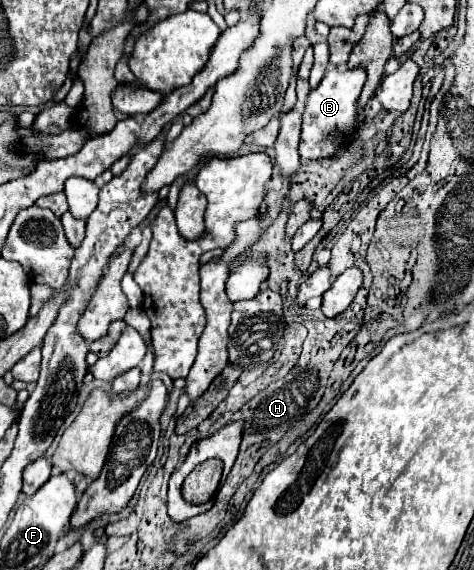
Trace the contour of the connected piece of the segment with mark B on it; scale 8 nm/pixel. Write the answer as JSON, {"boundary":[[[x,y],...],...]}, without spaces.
{"boundary":[[[331,65],[327,69],[319,87],[309,93],[307,107],[303,113],[303,129],[299,143],[299,155],[303,159],[317,159],[331,155],[345,143],[349,143],[349,139],[353,139],[357,127],[357,99],[363,83],[365,83],[365,71],[361,67],[341,71]]]}

